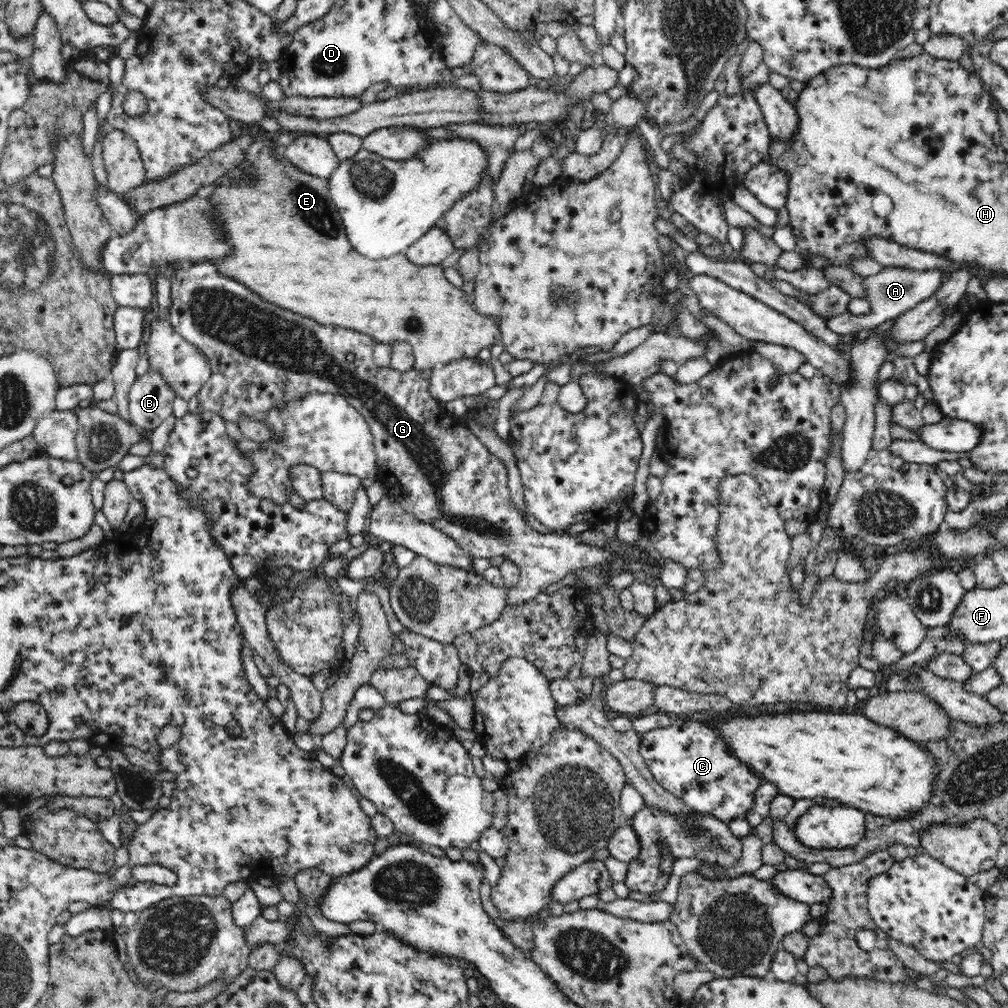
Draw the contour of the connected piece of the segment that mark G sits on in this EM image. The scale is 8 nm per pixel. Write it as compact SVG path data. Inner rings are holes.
M200 262L191 266L188 270L175 270L169 280L171 281L170 302L172 302L169 309L169 321L180 336L184 337L184 339L191 342L194 346L197 346L199 351L209 360L209 365L211 366L211 375L208 382L202 387L200 393L196 394L196 397L193 397L188 401L188 413L214 413L220 415L224 421L230 421L236 425L241 421L242 415L246 415L248 418L262 423L267 418L267 411L269 409L274 409L275 407L282 409L285 405L288 405L293 401L302 401L305 397L308 397L308 394L331 393L344 396L347 399L347 402L367 421L370 431L374 436L374 450L377 454L379 471L378 480L386 486L386 494L390 495L395 501L398 501L406 512L413 514L413 516L416 517L416 520L431 524L434 528L437 528L437 530L440 530L443 534L452 538L452 541L456 542L456 545L460 546L460 549L464 549L464 551L470 553L472 557L490 559L493 556L503 556L506 561L513 562L519 568L521 571L520 585L513 587L508 591L506 594L506 605L517 605L528 599L533 599L538 593L542 593L542 590L544 590L546 586L550 586L550 584L554 584L554 582L560 582L560 580L565 576L568 576L568 574L574 573L576 570L582 570L582 568L593 570L593 567L596 566L596 564L612 562L612 557L618 556L616 551L611 551L609 548L599 548L598 546L583 544L579 540L579 534L561 532L542 534L542 532L532 530L524 518L522 518L522 515L518 513L512 502L509 486L507 485L508 469L504 467L504 463L482 445L482 442L472 434L466 426L466 420L463 417L455 417L441 411L439 402L429 394L429 380L422 378L420 370L410 370L408 372L400 373L399 370L396 370L391 366L376 366L374 357L372 357L373 348L376 345L376 342L369 334L342 328L341 326L324 326L318 324L315 320L308 320L308 318L304 318L304 316L300 314L292 314L292 312L288 312L288 310L282 310L282 308L278 308L278 306L272 306L270 302L264 302L262 298L258 298L256 294L252 294L248 288L240 286L236 280L222 278L222 275L216 272L216 267L212 266L212 264Z

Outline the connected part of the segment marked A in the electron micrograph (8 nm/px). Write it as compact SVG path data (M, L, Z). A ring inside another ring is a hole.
M882 266L882 270L874 276L862 277L862 285L866 289L866 299L871 313L854 315L849 310L842 315L826 319L826 326L838 334L855 334L860 330L876 328L886 320L896 319L902 313L914 308L923 300L934 296L942 284L942 270L910 270L897 266Z

